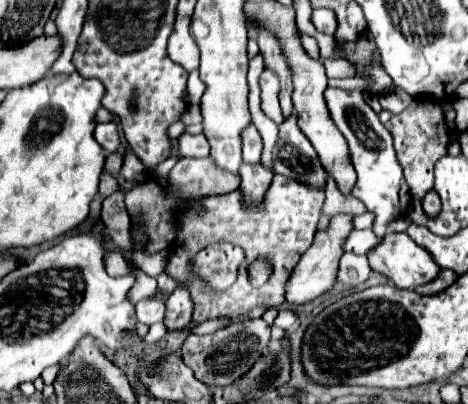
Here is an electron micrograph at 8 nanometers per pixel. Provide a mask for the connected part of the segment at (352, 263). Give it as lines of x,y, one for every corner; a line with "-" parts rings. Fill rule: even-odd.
344,253
339,260
339,274
337,274
337,282
345,284
345,286
357,286
361,282
365,282
369,278
368,259
365,255
353,255
352,253

